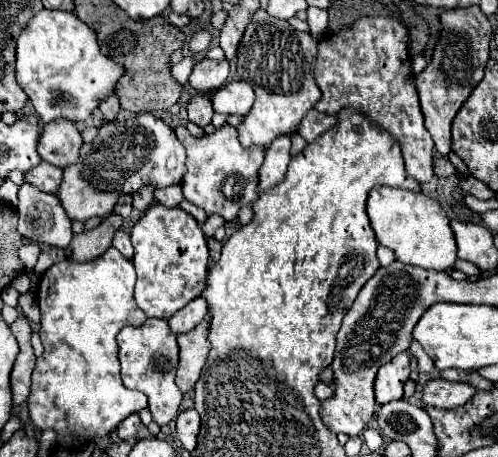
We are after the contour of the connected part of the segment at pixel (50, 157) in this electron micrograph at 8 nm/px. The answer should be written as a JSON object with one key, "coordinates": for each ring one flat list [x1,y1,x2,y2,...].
{"coordinates":[[54,120,46,124,42,130,38,142,38,154,48,164,66,168,68,164,74,164,74,160,78,160,80,146,82,136,76,130,76,126,70,120]]}

